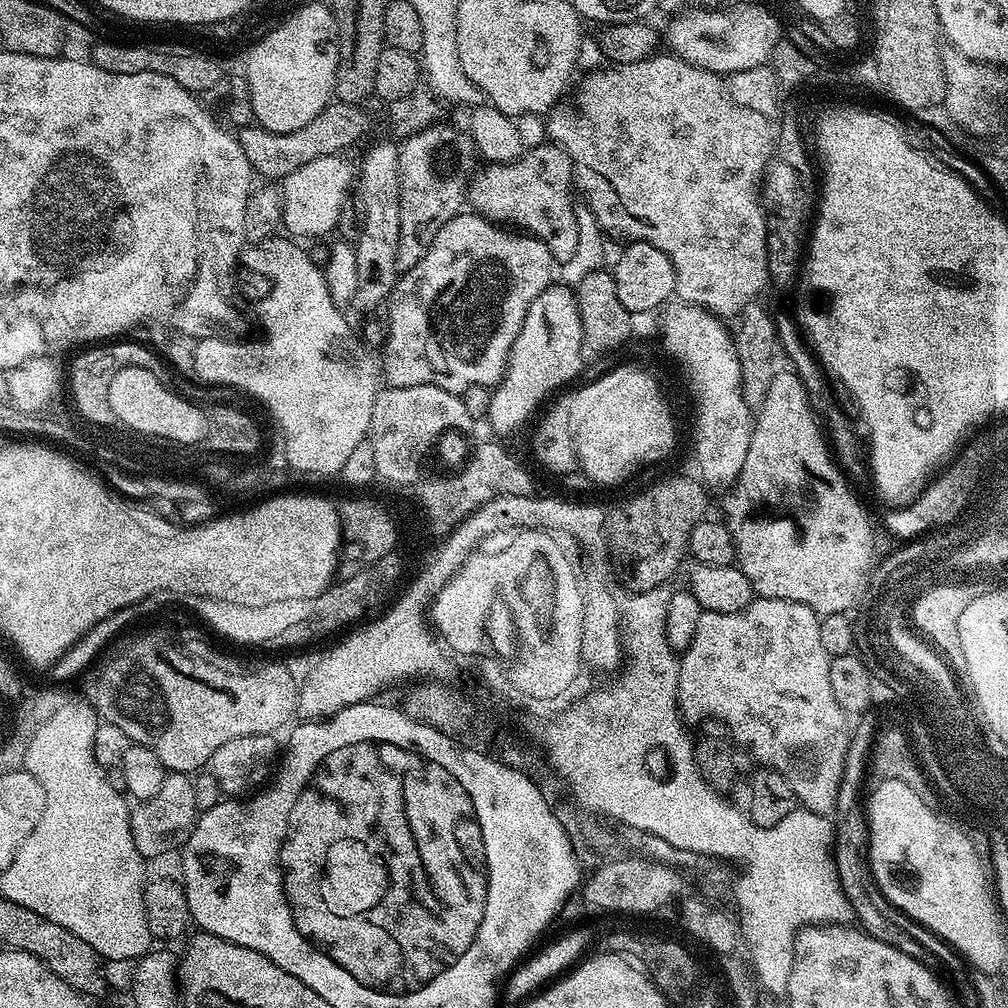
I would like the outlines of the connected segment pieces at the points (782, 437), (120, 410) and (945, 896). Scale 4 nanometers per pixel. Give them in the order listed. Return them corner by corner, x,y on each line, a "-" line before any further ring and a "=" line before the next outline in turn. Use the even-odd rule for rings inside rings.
779,372
773,378
765,400
755,413
746,460
740,477
731,485
731,492
732,496
724,500
724,508
729,512
726,525
735,544
734,560
757,597
790,602
810,598
817,612
837,612
848,604
844,602
840,606
840,574
862,574
856,568
856,556
874,556
872,550
866,550
862,544
871,542
871,538
862,534
870,513
860,505
861,497
853,491
832,459
825,433
795,372
=
132,364
129,368
118,370
110,381
110,410
122,418
125,426
135,426
138,431
164,432
164,436
176,440
196,440
200,437
200,428
208,423
205,409
183,400
176,392
171,392
148,366
=
904,783
883,785
880,792
870,792
866,800
868,822
868,854
870,876
880,892
896,908
901,908
912,920
941,936
952,948
957,948
971,966
993,967
1001,957
1002,941
998,916
992,912
990,892
984,888
984,875
978,871
976,856
957,832
940,824
928,814
932,811

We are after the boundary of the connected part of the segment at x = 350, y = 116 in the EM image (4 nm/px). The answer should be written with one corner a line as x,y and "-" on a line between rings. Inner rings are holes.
334,100
313,121
292,132
266,131
259,126
239,129
238,139
249,158
250,166
266,180
283,180
294,170
316,158
339,155
344,148
356,143
372,126
369,114
361,105

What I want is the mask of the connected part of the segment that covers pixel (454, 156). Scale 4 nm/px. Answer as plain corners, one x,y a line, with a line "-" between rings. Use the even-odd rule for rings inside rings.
437,122
430,125
428,128
423,129
421,132
415,132
411,136
407,137
399,145
400,149
400,209
402,210
402,226
398,230
398,262
396,263
397,273
403,274
411,270
415,264
423,256
428,253
428,247
434,242
434,238
438,234
438,230
442,230
442,226
446,226
446,222
450,222
450,218
459,216
462,209
466,204
466,197
468,195
468,186
469,183
477,171
478,163
478,153
476,150
476,144
472,140
471,136
468,135
467,131
461,130
460,132
456,128
451,128
450,125
444,124
445,122

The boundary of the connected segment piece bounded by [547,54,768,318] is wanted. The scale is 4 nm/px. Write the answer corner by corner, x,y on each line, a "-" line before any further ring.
657,54
646,58
642,62
630,62
629,64
612,64
611,66
604,66
608,68
600,68
597,72
592,72
580,85
576,88
576,108
562,108
562,106
556,106
552,109
548,120
548,136
547,139
553,144
559,144
563,148
564,153
570,158
572,166
582,166
586,170
592,170
594,174
598,174
596,170
600,168
604,174
608,174
612,178
612,186
616,188
616,196
622,204
622,208
636,220
644,220
648,224
646,232
650,232
650,238
652,238
652,244
658,246
658,250
662,250
670,258
670,262
674,266
676,271
676,291
675,295
679,297
685,304
693,304
699,308
704,308
708,312
713,312
716,316
721,318
729,318
728,316
734,315
734,318
739,317
744,307
751,305
753,301
761,295
761,284
764,284
764,278
768,275
768,213
764,210
764,202
762,198
754,198
754,182
750,182
750,166
742,166
742,160
734,160
734,105
735,102
728,97
728,90
725,81
721,79
719,75
705,68
699,68
694,66
690,62
681,60
679,56
673,56
671,54

